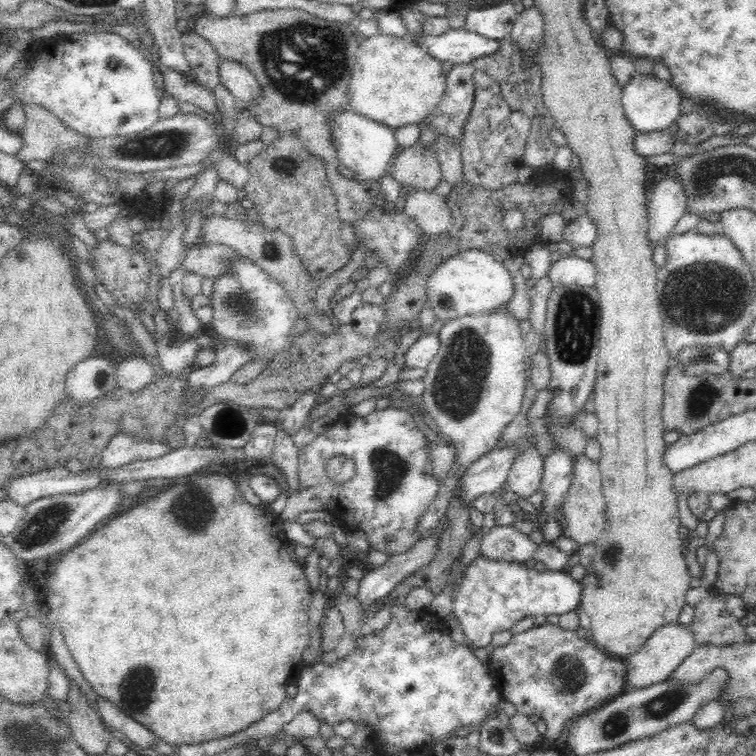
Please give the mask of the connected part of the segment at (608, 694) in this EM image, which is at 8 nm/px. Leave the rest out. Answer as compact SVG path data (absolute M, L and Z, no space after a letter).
M542 624L512 635L508 644L495 647L488 667L501 698L509 700L521 714L538 715L547 725L545 736L556 740L572 719L603 705L625 686L625 663L594 645L581 631Z

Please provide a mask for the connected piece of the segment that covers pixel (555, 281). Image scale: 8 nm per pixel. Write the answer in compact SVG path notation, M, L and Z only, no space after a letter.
M575 254L562 255L558 262L549 267L546 275L554 286L562 284L578 284L593 289L596 286L597 271L595 265L588 260L578 258Z

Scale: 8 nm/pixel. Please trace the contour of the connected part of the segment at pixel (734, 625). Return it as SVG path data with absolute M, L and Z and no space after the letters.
M711 591L695 606L695 614L689 626L697 645L729 645L754 641L744 631L736 617L726 609L723 595Z

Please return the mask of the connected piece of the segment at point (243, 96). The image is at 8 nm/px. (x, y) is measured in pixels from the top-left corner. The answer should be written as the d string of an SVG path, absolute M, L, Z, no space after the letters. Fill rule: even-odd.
M223 59L218 66L220 83L234 95L240 104L248 105L260 95L256 77L234 60Z

